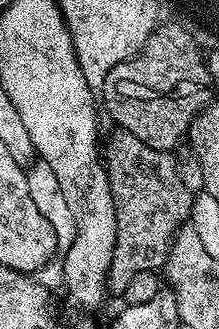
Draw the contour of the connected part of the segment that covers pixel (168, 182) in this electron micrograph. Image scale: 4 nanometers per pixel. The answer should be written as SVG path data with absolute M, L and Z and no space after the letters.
M114 130L110 141L104 144L104 167L110 189L114 195L114 209L116 210L116 242L112 250L112 262L108 266L106 287L111 293L125 294L128 282L136 278L136 274L158 272L166 263L166 255L170 253L170 243L174 235L190 219L190 207L194 196L180 182L177 159L170 152L152 150L152 146L140 142L136 134L128 134L121 130Z

